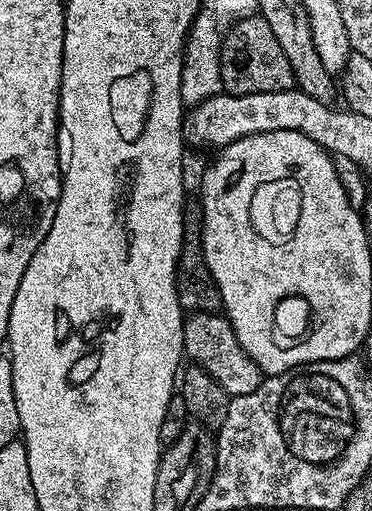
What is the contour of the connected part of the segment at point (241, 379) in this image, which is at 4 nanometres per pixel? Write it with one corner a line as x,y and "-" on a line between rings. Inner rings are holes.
190,313
185,320
183,340
188,361
210,374
219,388
228,392
230,398
247,396
247,392
255,392
255,388
261,386
261,369
255,364
255,360
251,360
251,356
247,356
247,352
243,352
243,344
239,344
229,319
220,313

